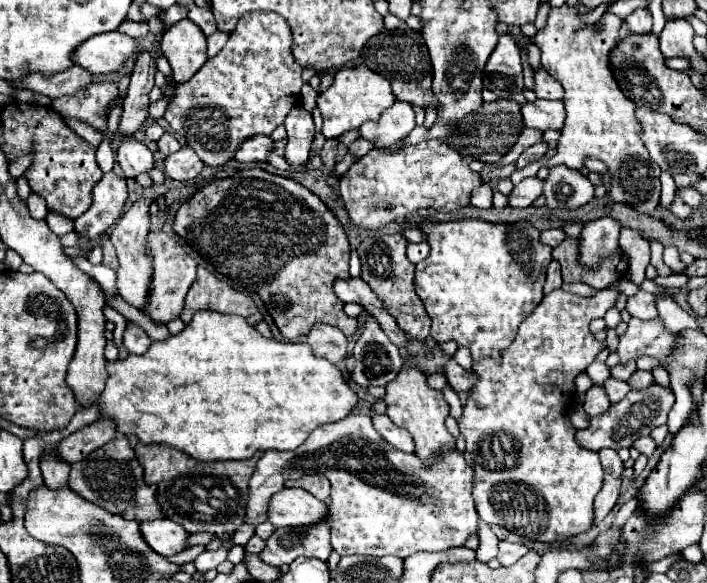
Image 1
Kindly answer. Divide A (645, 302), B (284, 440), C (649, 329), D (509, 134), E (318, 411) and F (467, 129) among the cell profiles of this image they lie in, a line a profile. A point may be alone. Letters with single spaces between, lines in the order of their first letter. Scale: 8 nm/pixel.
A
B E
C
D F

